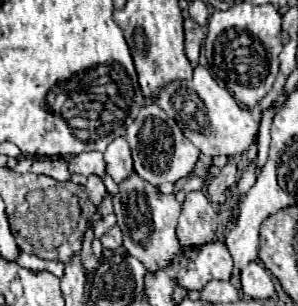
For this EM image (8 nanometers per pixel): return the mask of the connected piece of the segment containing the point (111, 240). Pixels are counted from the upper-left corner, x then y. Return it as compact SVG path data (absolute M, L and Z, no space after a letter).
M114 226L100 239L102 246L115 251L122 246L122 232L118 226Z

